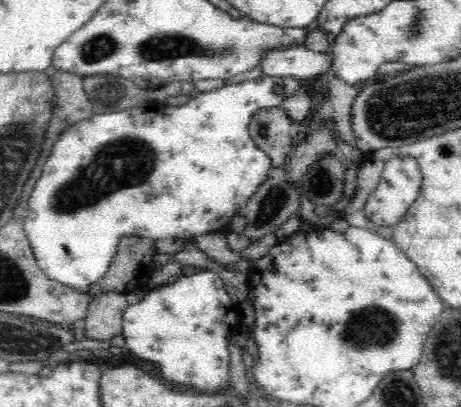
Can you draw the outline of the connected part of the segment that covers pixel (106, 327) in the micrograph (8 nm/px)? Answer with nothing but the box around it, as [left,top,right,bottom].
[84,291,128,340]

